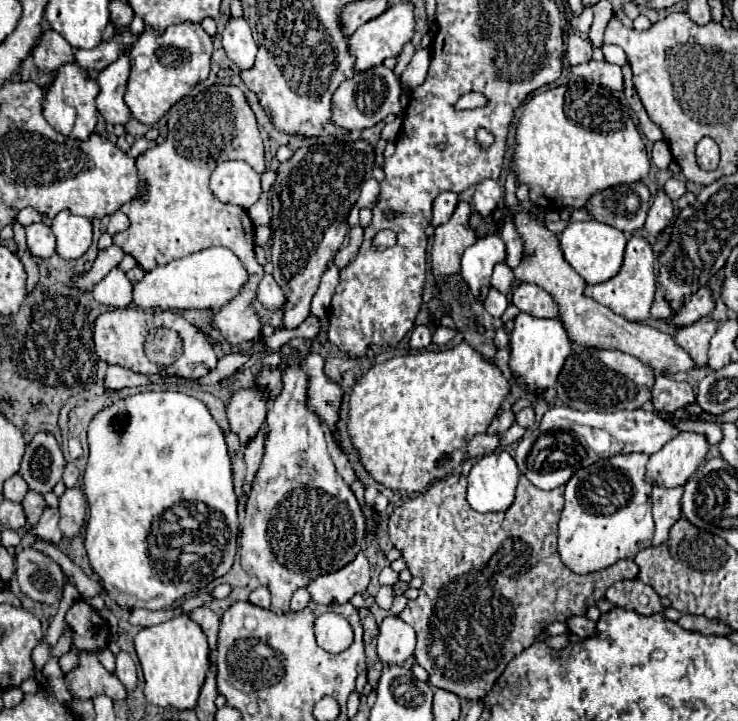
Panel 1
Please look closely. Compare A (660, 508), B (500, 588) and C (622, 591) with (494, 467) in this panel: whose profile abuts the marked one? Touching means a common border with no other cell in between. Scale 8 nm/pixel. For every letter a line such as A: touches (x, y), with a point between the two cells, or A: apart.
A: apart
B: touches (488, 511)
C: apart

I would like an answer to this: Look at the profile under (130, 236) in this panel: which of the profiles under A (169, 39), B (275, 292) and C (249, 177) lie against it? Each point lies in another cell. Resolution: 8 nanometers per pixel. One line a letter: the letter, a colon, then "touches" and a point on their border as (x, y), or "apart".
A: touches (173, 106)
B: touches (259, 284)
C: touches (211, 174)

